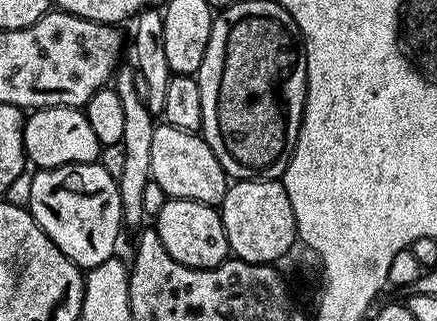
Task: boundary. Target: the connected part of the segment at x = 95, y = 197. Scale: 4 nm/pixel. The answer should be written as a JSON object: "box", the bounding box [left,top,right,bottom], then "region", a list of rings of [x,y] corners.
{"box":[27,162,123,270],"region":[[[100,162],[91,164],[68,164],[58,168],[42,168],[32,173],[33,181],[29,187],[27,205],[35,222],[45,231],[47,238],[59,246],[59,250],[82,270],[99,266],[114,259],[117,239],[121,236],[123,221],[121,218],[121,199],[117,177],[107,174]]]}

